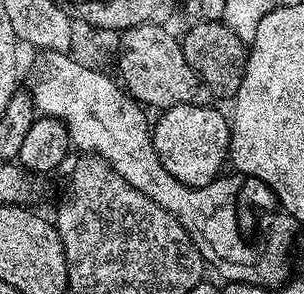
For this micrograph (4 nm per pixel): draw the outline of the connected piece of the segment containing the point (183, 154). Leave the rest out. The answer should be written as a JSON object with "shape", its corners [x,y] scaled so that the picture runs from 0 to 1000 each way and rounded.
{"shape":[[[579,357],[543,367],[533,391],[500,432],[500,483],[507,517],[523,548],[592,616],[622,636],[668,636],[684,629],[720,595],[734,592],[747,565],[757,520],[757,425],[760,408],[743,405],[694,357]]]}

